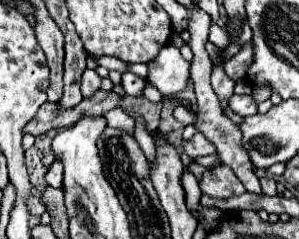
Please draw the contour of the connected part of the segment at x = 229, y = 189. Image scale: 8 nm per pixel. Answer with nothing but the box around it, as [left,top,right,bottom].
[199,164,245,200]

